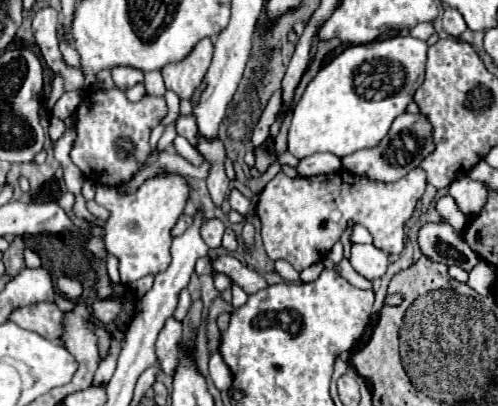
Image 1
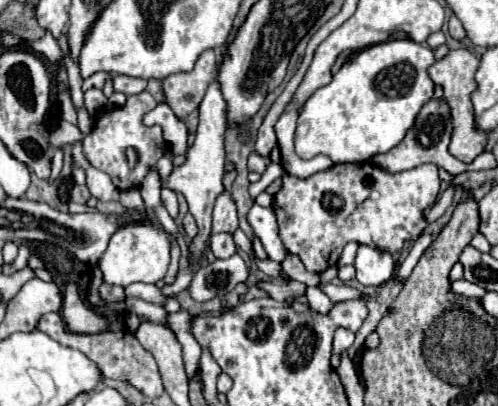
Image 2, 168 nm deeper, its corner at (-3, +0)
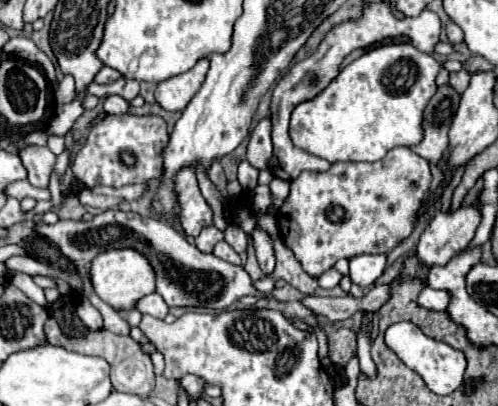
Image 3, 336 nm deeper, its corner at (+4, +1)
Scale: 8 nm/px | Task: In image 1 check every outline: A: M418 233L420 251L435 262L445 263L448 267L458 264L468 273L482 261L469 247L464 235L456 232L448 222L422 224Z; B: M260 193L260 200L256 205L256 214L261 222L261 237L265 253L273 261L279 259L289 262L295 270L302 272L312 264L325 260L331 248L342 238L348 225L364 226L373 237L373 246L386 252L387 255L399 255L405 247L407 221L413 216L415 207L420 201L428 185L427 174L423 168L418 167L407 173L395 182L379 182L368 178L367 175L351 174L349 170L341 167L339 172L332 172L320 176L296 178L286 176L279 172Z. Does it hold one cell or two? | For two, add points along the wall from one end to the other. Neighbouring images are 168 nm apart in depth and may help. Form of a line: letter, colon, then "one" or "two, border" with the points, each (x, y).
A: one
B: one

